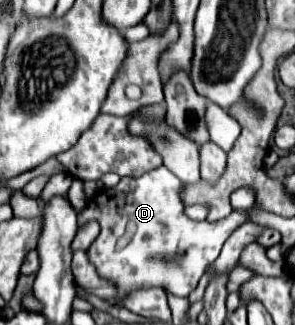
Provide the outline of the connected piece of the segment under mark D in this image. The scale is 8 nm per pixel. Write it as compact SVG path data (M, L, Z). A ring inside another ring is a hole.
M158 166L138 178L122 178L116 188L104 188L100 190L88 206L78 214L78 222L98 220L100 222L100 234L88 248L88 256L92 262L96 262L96 268L100 268L100 276L114 278L116 286L120 286L120 294L126 294L134 288L146 288L146 286L160 286L168 288L174 296L188 296L196 286L206 268L218 258L222 244L228 240L228 236L242 226L244 222L250 222L248 210L232 210L230 216L218 220L218 222L196 222L190 220L184 214L182 204L182 182L166 170L166 166Z

